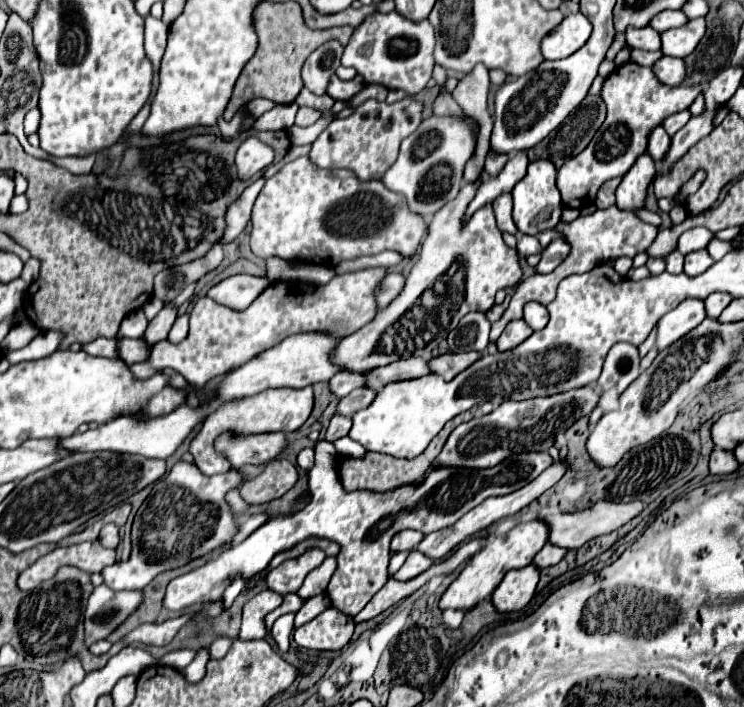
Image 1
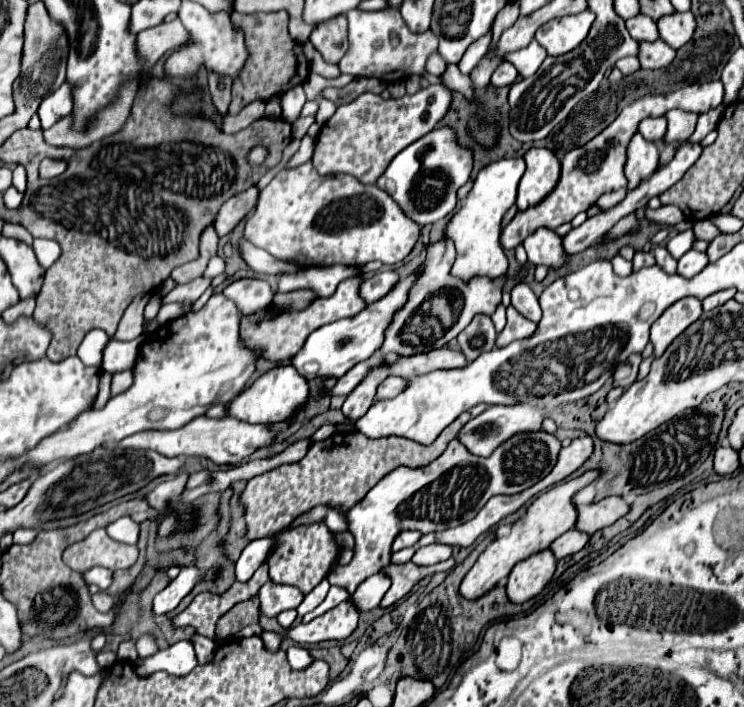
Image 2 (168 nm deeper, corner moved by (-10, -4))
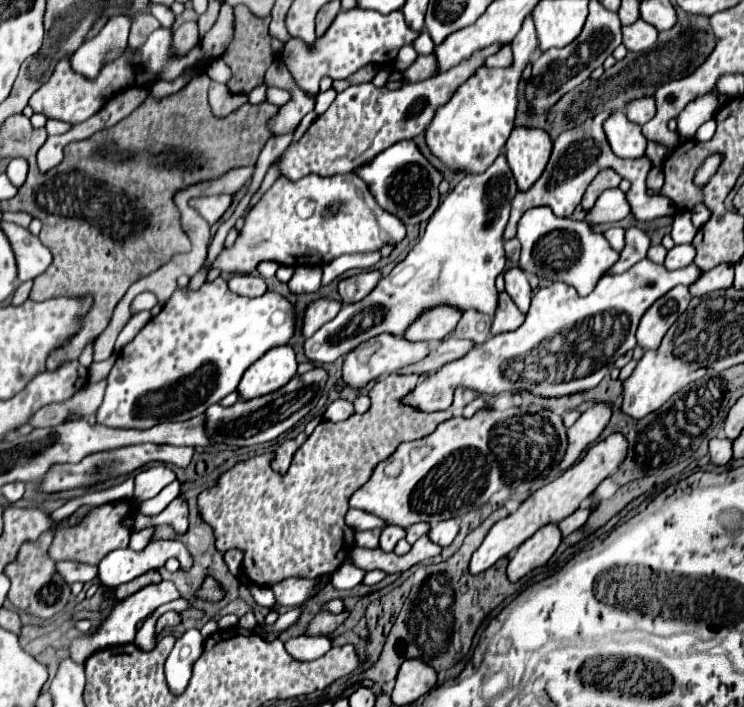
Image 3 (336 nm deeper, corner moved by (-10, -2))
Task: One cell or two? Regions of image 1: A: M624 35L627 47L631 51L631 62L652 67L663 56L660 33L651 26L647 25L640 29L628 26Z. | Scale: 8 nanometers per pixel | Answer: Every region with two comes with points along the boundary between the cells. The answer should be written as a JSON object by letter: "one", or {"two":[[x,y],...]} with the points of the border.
{"A":{"two":[[629,48],[631,46],[647,50],[660,50]]}}

